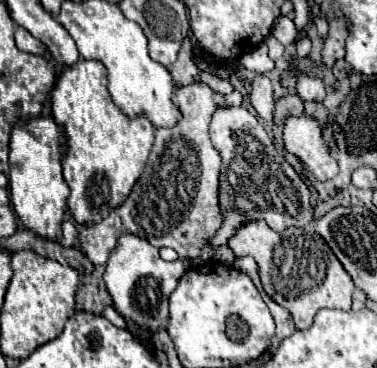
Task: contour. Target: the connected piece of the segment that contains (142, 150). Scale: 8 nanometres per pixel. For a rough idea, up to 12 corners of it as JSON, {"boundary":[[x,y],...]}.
{"boundary":[[79,59],[51,91],[77,223],[127,199],[155,141],[105,65]]}

